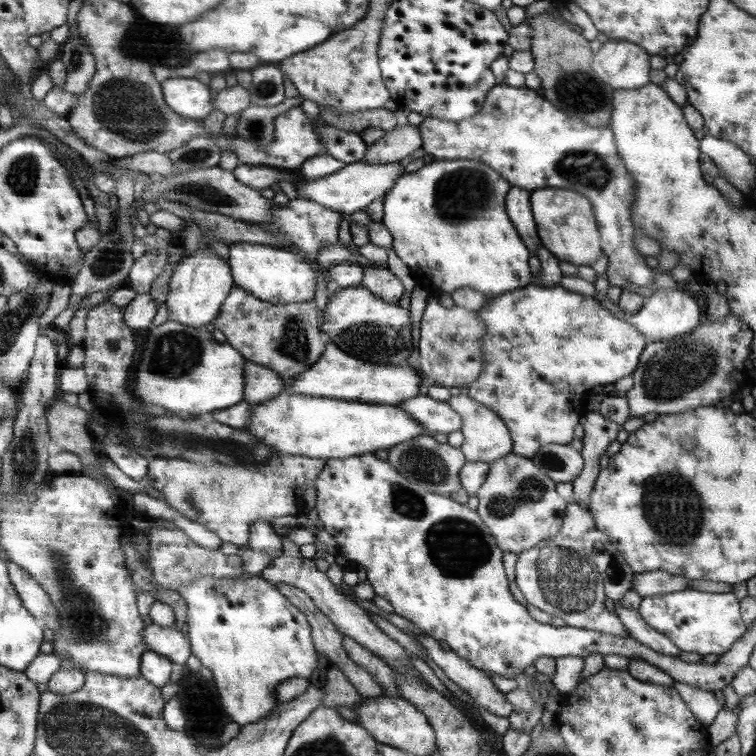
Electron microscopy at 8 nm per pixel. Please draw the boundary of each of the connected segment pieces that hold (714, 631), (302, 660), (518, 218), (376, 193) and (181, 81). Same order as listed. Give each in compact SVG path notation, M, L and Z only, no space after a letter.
M684 589L666 595L644 597L638 612L654 630L665 634L681 652L724 655L746 634L748 626L742 615L742 604L733 591L710 593Z
M200 576L177 591L186 602L186 624L188 638L192 644L192 655L200 659L203 666L212 671L213 681L221 702L232 722L240 726L263 719L275 704L275 690L283 680L291 678L309 679L319 664L311 637L311 626L300 612L277 588L261 576L244 578L214 578Z
M511 186L511 190L506 196L506 205L508 216L511 217L518 229L519 235L534 253L541 240L536 230L536 221L531 209L531 192L517 186Z
M356 162L355 164L345 164L342 170L330 174L330 176L324 176L324 178L298 179L295 182L296 196L322 204L324 208L330 208L334 212L340 212L348 217L350 214L364 209L370 203L376 202L380 197L384 198L404 173L404 167L398 163L374 165Z
M168 78L161 84L168 107L184 118L201 121L214 110L210 88L195 78Z

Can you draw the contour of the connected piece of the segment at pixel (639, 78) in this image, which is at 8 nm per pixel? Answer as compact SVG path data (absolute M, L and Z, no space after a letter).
M631 41L602 44L595 55L594 68L614 90L640 89L651 82L651 54Z

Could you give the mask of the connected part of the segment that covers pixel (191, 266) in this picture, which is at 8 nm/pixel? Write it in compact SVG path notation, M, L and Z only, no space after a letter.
M201 248L182 261L174 269L169 282L169 291L165 301L170 313L169 320L175 320L184 326L205 328L218 318L224 300L235 287L231 266L223 261L213 250Z

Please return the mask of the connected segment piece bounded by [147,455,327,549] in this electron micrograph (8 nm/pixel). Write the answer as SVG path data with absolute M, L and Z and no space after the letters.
M276 455L271 459L268 459L261 467L257 469L247 469L242 468L242 466L236 465L225 465L225 464L212 464L212 466L206 466L206 464L202 463L194 463L192 461L188 461L186 459L179 458L162 458L156 457L149 462L147 466L147 471L149 479L151 480L151 485L160 492L160 496L162 496L163 500L165 500L170 508L176 510L190 519L192 522L197 522L200 526L207 528L210 532L218 535L218 538L222 539L222 543L230 543L236 545L238 548L248 548L248 544L251 542L251 525L255 524L256 521L262 519L262 521L266 521L271 524L274 518L282 518L283 516L295 516L299 517L306 513L305 502L302 496L304 496L304 486L306 486L306 482L315 482L316 479L319 478L321 472L325 470L325 466L327 466L327 460L324 459L316 459L316 458L308 458L306 456L300 455Z

